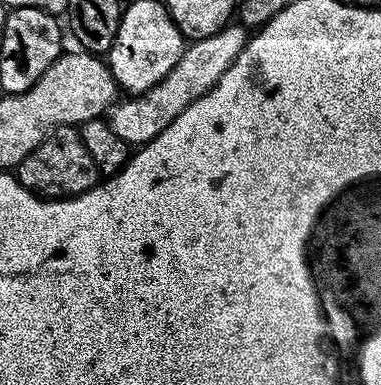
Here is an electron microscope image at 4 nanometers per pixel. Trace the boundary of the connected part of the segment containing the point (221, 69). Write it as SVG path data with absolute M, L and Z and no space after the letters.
M230 25L211 37L192 40L186 46L183 57L175 61L175 69L171 69L167 77L163 77L141 95L125 97L125 100L122 98L108 112L107 118L115 133L119 133L119 137L123 137L123 141L130 145L144 145L159 137L159 133L163 133L163 129L167 129L167 125L171 125L171 121L175 121L175 117L179 117L187 105L208 93L219 77L231 69L246 42L246 28L240 25Z

